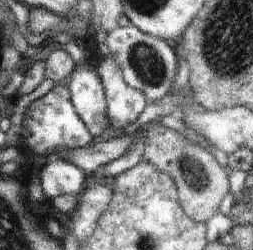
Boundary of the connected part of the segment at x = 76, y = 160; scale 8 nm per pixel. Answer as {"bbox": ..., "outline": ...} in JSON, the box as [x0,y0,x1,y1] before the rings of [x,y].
{"bbox":[57,135,132,178],"outline":[[[132,135],[109,138],[98,143],[90,143],[85,147],[57,151],[57,155],[74,163],[89,178],[100,167],[119,159],[131,147]]]}

